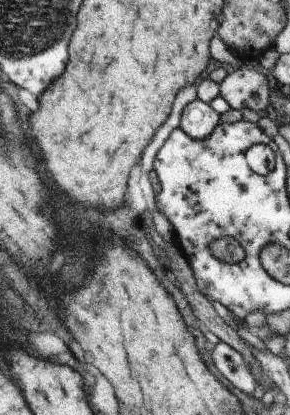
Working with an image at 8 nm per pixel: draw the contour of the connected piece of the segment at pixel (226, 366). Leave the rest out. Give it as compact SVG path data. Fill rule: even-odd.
M219 341L211 352L211 358L215 368L225 376L227 382L241 390L243 394L252 396L256 382L239 352Z

